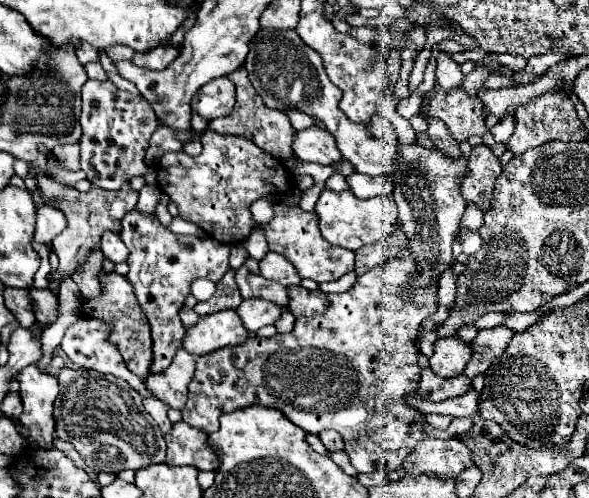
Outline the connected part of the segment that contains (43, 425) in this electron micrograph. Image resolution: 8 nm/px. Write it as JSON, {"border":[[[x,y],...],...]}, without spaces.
{"border":[[[36,365],[20,371],[16,379],[20,381],[20,397],[24,401],[24,411],[18,421],[28,431],[28,443],[34,449],[52,449],[52,405],[58,395],[58,381],[52,375],[40,373]]]}

